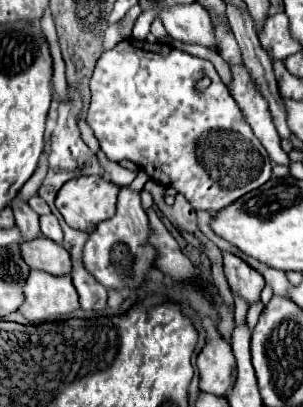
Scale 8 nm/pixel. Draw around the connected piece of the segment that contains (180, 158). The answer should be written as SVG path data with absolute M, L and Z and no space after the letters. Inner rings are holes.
M127 38L113 50L105 52L91 78L91 104L85 120L109 160L121 162L127 158L135 162L151 180L163 186L173 186L195 210L215 214L271 178L273 164L267 150L251 132L241 110L237 110L235 100L213 64L169 44L151 44L147 40ZM203 76L209 76L211 84L205 90L199 90L197 82Z

